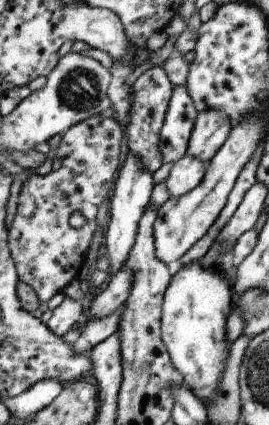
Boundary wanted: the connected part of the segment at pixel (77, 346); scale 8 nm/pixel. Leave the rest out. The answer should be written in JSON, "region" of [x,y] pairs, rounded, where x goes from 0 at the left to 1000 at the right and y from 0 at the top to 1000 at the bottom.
{"region":[[[465,718],[442,725],[428,739],[375,753],[335,751],[301,791],[271,812],[271,821],[294,833],[338,835],[342,824],[353,821],[372,805],[435,784],[461,725]]]}

